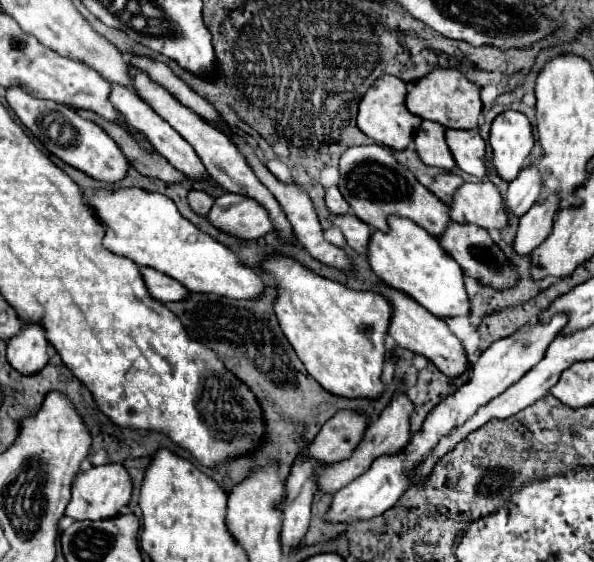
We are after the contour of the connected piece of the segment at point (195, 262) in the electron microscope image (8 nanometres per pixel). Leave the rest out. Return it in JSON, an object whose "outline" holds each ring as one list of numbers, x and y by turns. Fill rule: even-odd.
{"outline":[[135,187,119,191,99,189,91,197,87,197,87,203,93,207,93,211,107,227,105,247,111,249,115,255,127,257,141,267,151,267,141,269,141,275,147,283,149,293,157,301,185,301,185,297,189,297,189,291,213,293,219,297,245,301,263,295,263,279,251,267,247,267,231,249,227,249,223,243,219,243,211,235,203,233,197,225,181,217,181,213,169,197],[155,269,169,277,157,273]]}

